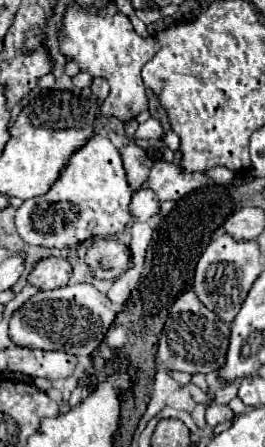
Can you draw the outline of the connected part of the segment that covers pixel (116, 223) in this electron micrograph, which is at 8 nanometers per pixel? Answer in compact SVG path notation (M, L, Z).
M92 137L80 151L76 151L58 181L50 187L46 195L26 199L20 209L16 209L16 229L26 245L38 247L54 247L54 249L78 249L84 241L94 237L114 237L124 233L124 229L132 223L132 213L128 211L132 201L132 189L126 181L126 171L120 159L120 151L104 137Z

